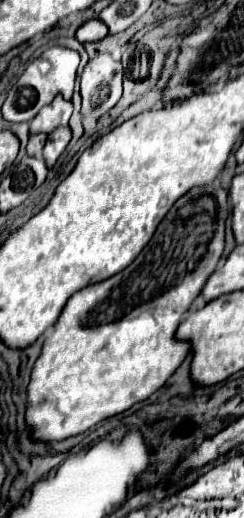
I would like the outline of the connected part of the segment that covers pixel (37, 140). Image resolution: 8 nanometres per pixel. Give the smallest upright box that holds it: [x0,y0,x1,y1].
[28,135,46,157]

